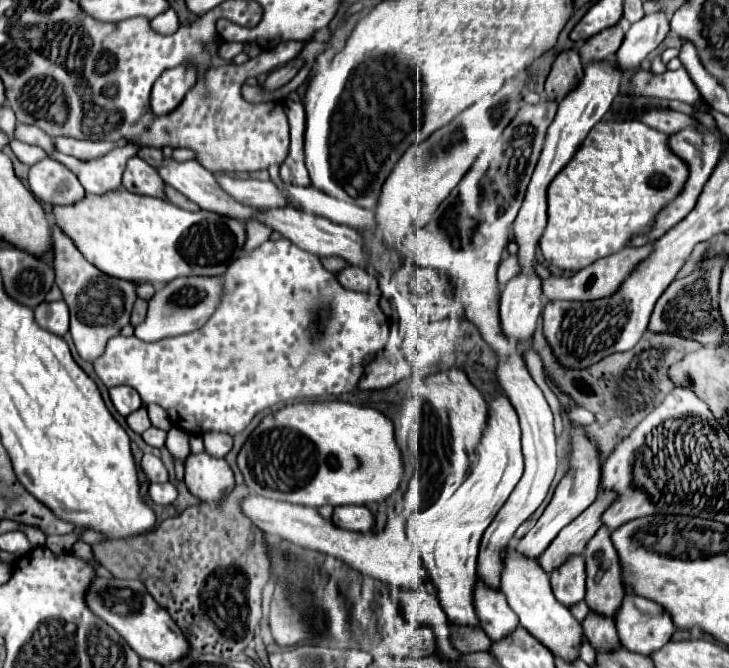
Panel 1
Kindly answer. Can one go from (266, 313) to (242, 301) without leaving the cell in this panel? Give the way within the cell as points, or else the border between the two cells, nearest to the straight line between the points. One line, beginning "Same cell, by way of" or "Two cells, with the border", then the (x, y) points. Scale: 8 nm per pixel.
Same cell, by way of (248, 315)

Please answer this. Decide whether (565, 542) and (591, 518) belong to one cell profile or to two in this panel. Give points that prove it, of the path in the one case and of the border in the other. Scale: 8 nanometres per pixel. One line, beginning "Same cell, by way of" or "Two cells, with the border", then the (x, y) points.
Same cell, by way of (565, 539)

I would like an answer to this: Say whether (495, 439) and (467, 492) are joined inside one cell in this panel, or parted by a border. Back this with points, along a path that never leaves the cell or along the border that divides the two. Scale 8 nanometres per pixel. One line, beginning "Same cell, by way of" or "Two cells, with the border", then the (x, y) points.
Same cell, by way of (480, 484), (469, 494)

